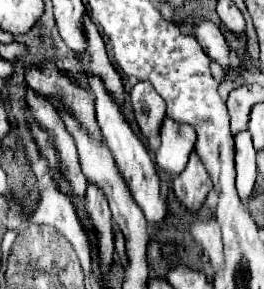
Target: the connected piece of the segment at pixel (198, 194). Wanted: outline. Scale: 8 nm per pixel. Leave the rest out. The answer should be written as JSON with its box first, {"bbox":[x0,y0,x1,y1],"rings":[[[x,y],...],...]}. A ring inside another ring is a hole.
{"bbox":[173,151,211,213],"rings":[[[193,151],[187,167],[173,179],[173,193],[177,201],[191,213],[197,213],[211,191],[211,179],[205,165],[199,161],[199,155]]]}

